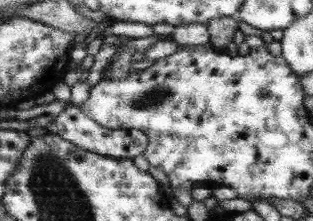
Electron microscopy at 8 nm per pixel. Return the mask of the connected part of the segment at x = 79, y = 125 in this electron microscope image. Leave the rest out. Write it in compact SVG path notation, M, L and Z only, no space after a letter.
M77 105L70 106L61 116L49 126L48 132L60 135L65 140L77 144L89 152L101 154L101 156L118 157L119 159L134 159L144 152L148 147L148 137L136 129L112 130L101 126L93 120L85 111Z

